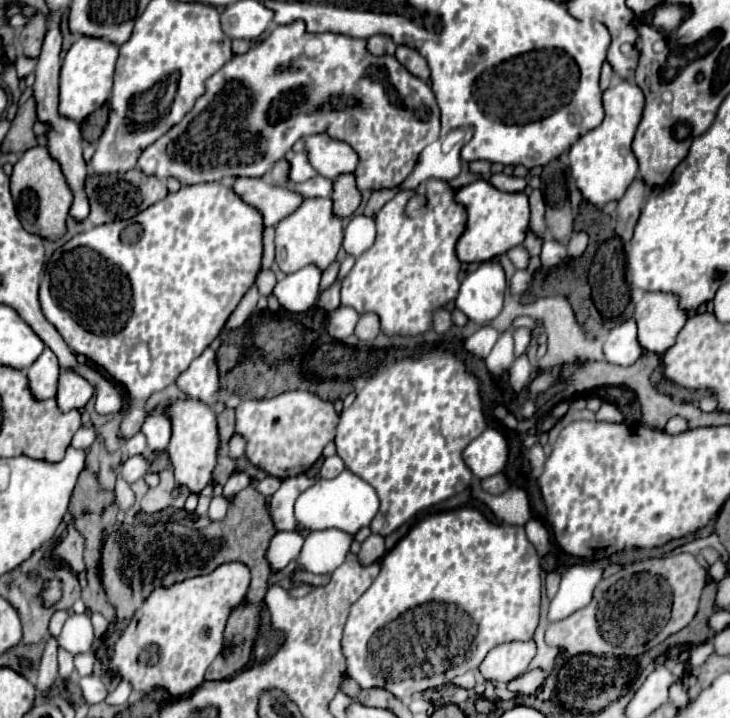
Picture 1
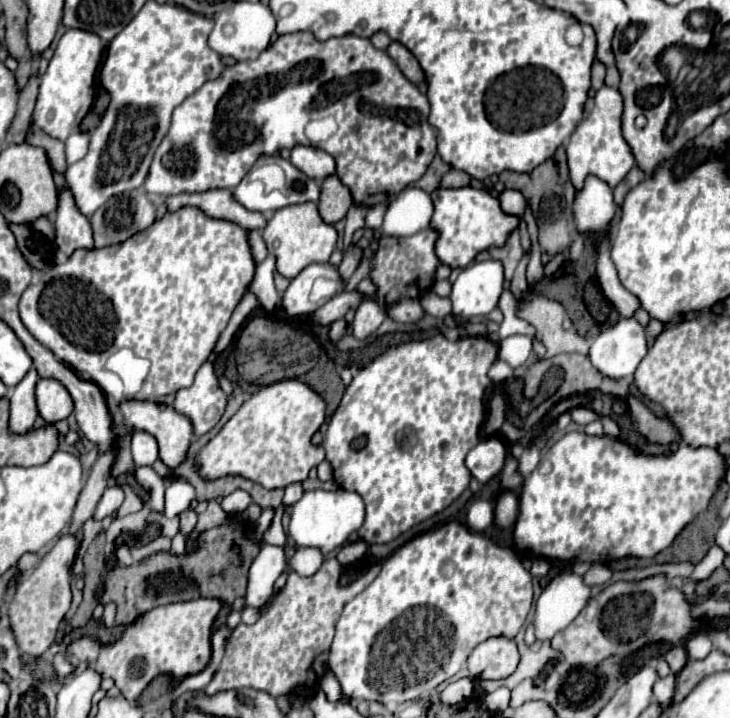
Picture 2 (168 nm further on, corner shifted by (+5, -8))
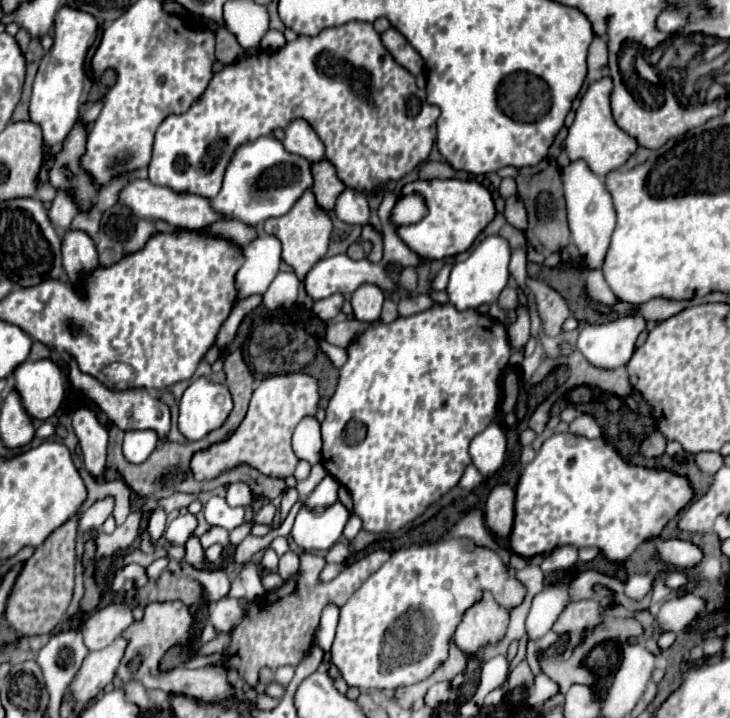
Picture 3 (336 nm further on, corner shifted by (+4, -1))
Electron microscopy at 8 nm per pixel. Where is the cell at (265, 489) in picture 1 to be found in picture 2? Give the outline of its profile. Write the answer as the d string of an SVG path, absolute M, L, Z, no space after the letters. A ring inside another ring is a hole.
M233 491L231 495L227 495L221 503L221 507L225 509L227 515L237 515L237 513L243 513L251 503L251 495L247 495L247 491Z

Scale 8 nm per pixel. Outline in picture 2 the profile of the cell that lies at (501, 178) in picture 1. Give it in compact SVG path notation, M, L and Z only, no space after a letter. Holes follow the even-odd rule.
M503 191L499 195L499 201L501 201L501 209L507 215L523 217L523 213L525 213L525 197L519 191Z

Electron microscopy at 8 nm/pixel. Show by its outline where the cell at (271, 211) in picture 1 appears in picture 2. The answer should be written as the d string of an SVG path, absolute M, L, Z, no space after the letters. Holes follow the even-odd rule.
M215 189L215 191L205 191L205 193L183 193L183 195L171 195L165 199L167 211L179 211L181 207L197 207L201 209L207 217L213 219L225 219L231 223L237 223L239 227L251 231L251 229L263 229L267 225L267 217L261 213L247 211L243 205L239 205L231 191L225 189Z

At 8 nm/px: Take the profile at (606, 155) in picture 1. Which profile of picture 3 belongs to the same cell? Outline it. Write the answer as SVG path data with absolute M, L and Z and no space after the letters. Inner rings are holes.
M600 78L586 90L580 108L576 110L574 124L568 128L568 136L564 142L570 160L586 160L590 170L596 172L598 176L606 176L608 172L620 168L638 148L636 140L628 136L624 130L620 130L612 118L610 92L612 92L612 78Z

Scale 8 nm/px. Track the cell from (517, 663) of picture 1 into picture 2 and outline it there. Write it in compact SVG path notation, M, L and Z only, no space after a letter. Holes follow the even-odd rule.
M503 635L495 639L487 639L471 651L467 659L467 669L477 679L503 679L515 671L519 663L519 651L515 641L503 639Z

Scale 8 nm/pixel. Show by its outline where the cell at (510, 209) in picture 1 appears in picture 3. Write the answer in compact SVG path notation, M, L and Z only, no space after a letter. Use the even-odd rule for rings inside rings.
M416 180L402 188L400 194L418 192L426 200L426 216L410 226L400 226L398 236L424 260L444 260L466 252L484 228L496 218L496 206L488 188L470 180Z

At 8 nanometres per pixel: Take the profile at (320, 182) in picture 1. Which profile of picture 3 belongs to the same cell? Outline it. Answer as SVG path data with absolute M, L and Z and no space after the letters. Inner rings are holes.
M262 136L260 140L244 144L236 150L236 156L224 174L224 186L212 200L212 206L226 218L242 220L248 226L258 226L266 218L286 214L296 200L312 188L312 184L312 166L308 160L286 152L282 142L274 136Z

